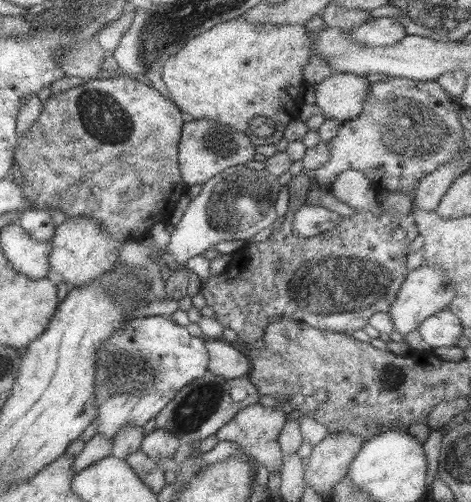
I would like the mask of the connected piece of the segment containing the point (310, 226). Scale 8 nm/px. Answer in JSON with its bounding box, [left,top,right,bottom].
[293,203,343,238]

